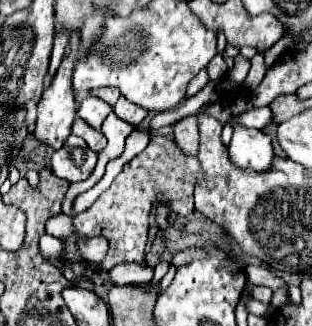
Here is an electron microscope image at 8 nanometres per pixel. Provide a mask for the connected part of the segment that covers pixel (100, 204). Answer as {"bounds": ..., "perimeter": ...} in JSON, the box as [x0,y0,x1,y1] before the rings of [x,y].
{"bounds":[63,135,199,271],"perimeter":[[[151,135],[149,145],[135,155],[115,177],[113,185],[93,203],[93,207],[77,217],[73,217],[75,235],[63,237],[63,259],[67,263],[81,263],[83,257],[77,251],[77,241],[103,235],[109,241],[109,251],[99,265],[89,263],[93,271],[109,271],[117,263],[139,263],[145,265],[145,243],[147,243],[147,223],[151,207],[155,203],[169,203],[167,207],[179,217],[191,217],[195,211],[193,205],[193,187],[197,183],[199,163],[195,155],[183,153],[177,143],[163,135]]]}

